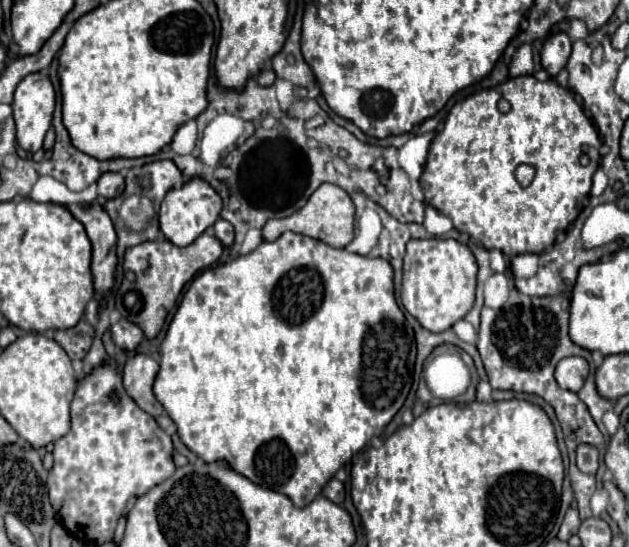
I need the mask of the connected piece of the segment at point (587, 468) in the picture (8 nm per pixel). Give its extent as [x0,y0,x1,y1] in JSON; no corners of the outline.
[577,443,599,475]

